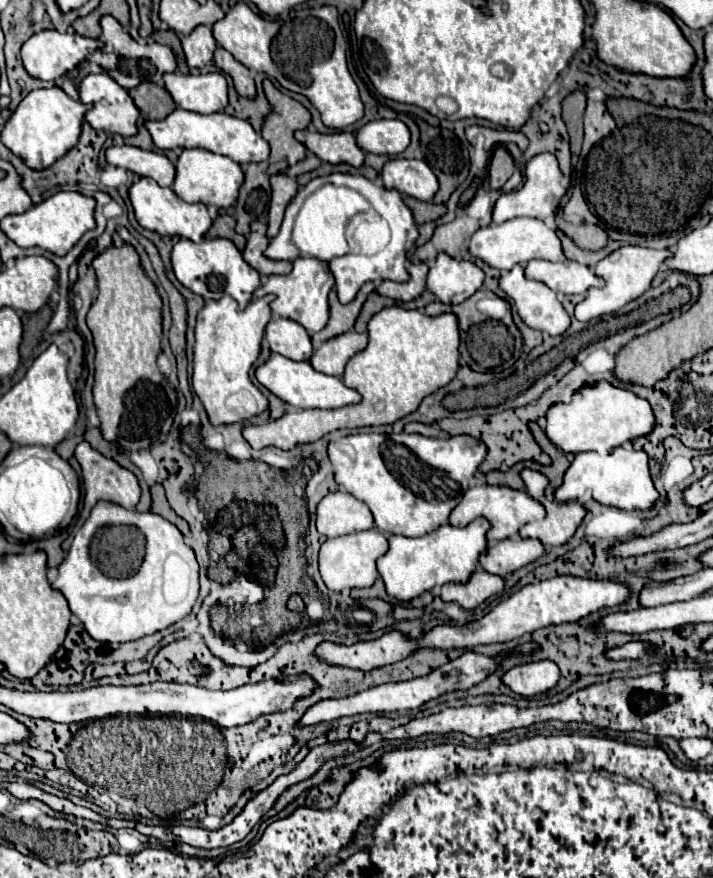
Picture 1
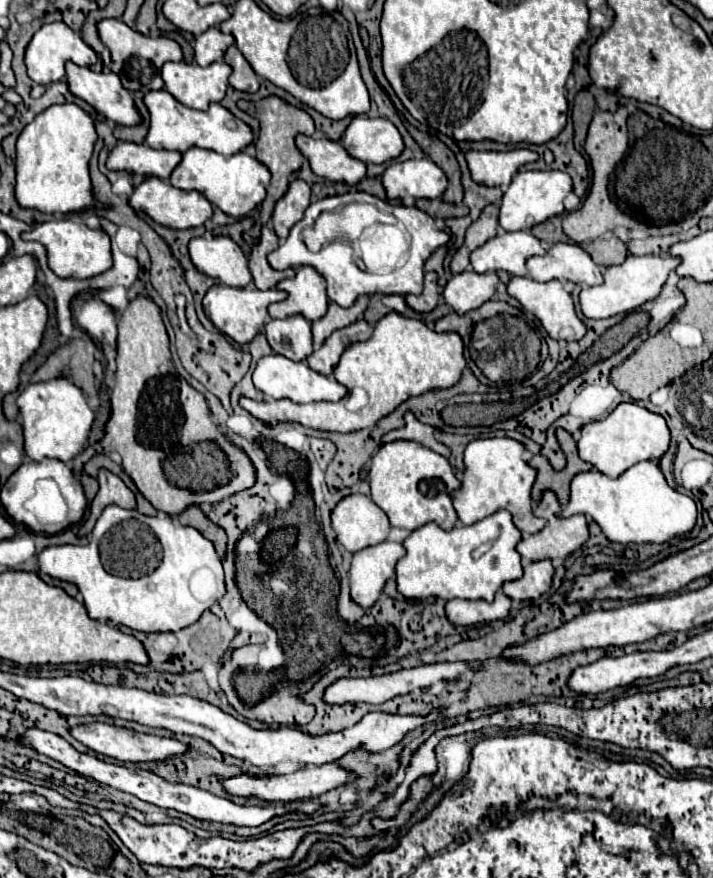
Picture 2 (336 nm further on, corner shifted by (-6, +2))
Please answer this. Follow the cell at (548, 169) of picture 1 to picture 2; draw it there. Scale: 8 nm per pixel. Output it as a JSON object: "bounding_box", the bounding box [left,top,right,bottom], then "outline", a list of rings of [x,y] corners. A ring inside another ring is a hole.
{"bounding_box":[500,170,572,232],"outline":[[[536,170],[536,172],[518,172],[512,178],[512,184],[504,192],[500,206],[500,226],[508,232],[524,230],[542,224],[552,216],[564,214],[564,198],[572,192],[572,178],[560,170]]]}

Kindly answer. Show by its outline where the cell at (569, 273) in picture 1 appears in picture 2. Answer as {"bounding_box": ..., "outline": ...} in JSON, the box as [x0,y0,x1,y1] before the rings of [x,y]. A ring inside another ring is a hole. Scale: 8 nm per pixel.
{"bounding_box":[526,242,602,286],"outline":[[[556,242],[544,256],[528,258],[526,268],[528,276],[536,282],[548,282],[556,278],[582,286],[602,284],[602,268],[578,244]]]}

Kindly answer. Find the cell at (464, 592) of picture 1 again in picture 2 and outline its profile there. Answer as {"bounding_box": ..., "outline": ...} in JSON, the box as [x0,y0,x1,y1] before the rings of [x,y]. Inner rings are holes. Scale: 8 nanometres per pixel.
{"bounding_box":[446,592,510,626],"outline":[[[502,592],[492,602],[486,600],[448,600],[446,616],[456,626],[474,626],[480,622],[494,622],[506,618],[510,612],[510,598]]]}

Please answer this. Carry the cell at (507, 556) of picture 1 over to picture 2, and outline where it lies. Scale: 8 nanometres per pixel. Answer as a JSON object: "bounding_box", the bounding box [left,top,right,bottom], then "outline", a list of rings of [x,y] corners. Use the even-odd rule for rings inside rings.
{"bounding_box":[502,560,554,600],"outline":[[[550,560],[530,562],[524,566],[524,576],[502,586],[504,594],[512,600],[534,600],[550,590],[554,566]]]}

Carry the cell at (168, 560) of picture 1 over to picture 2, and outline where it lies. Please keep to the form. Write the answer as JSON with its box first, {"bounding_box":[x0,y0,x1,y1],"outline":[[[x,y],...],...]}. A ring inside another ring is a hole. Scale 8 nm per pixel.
{"bounding_box":[38,506,226,632],"outline":[[[108,506],[102,512],[88,546],[48,546],[38,554],[38,562],[44,574],[78,586],[90,618],[110,620],[114,624],[122,624],[142,632],[178,632],[194,624],[204,610],[208,610],[216,600],[226,594],[224,570],[214,550],[214,544],[206,540],[196,528],[180,526],[168,516],[150,518],[140,514],[138,510],[124,510],[120,506]]]}

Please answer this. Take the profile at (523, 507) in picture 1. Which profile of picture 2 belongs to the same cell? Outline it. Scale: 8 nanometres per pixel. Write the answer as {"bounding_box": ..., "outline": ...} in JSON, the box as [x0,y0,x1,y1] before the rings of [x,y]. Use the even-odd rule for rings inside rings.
{"bounding_box":[452,438,546,534],"outline":[[[484,438],[484,440],[472,440],[466,450],[464,450],[464,478],[460,482],[460,488],[454,490],[452,494],[452,502],[454,508],[458,512],[458,518],[462,520],[462,524],[474,524],[498,510],[508,510],[514,516],[514,524],[524,532],[524,534],[536,534],[538,530],[542,530],[542,526],[546,522],[542,522],[540,518],[536,518],[532,514],[532,498],[530,498],[530,490],[534,486],[536,480],[536,470],[524,460],[524,452],[526,446],[518,440],[512,438]]]}

